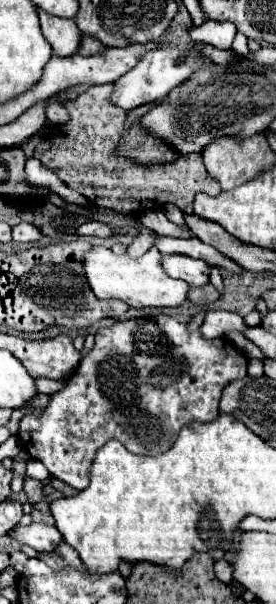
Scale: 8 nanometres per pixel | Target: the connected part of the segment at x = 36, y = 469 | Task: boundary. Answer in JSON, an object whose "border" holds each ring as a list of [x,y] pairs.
{"border":[[[30,459],[28,461],[28,469],[26,469],[26,477],[32,477],[32,479],[38,479],[38,481],[44,481],[44,479],[48,479],[48,471],[46,471],[46,467],[40,463],[40,461],[36,461],[36,459]]]}

